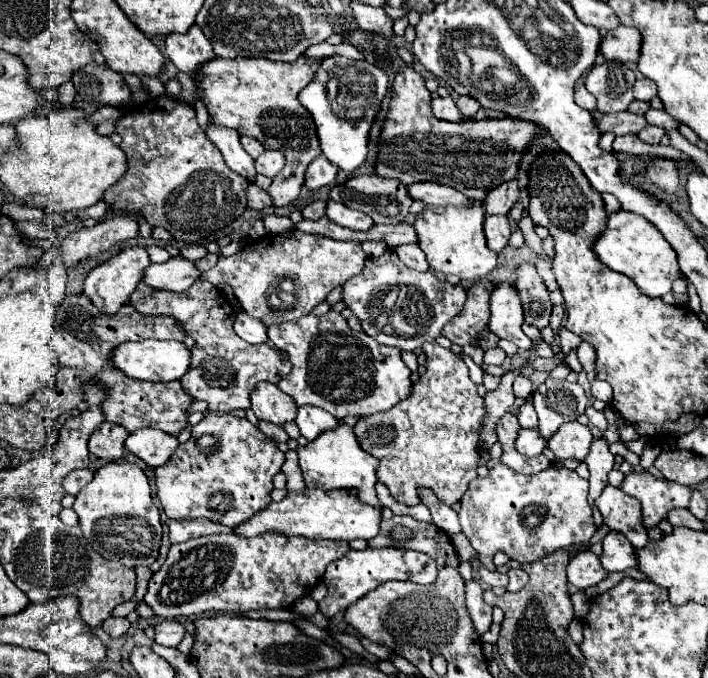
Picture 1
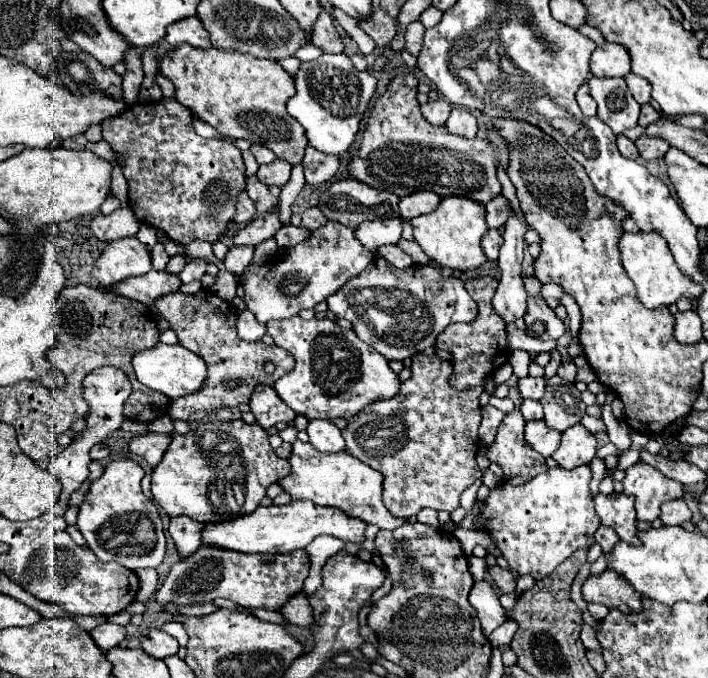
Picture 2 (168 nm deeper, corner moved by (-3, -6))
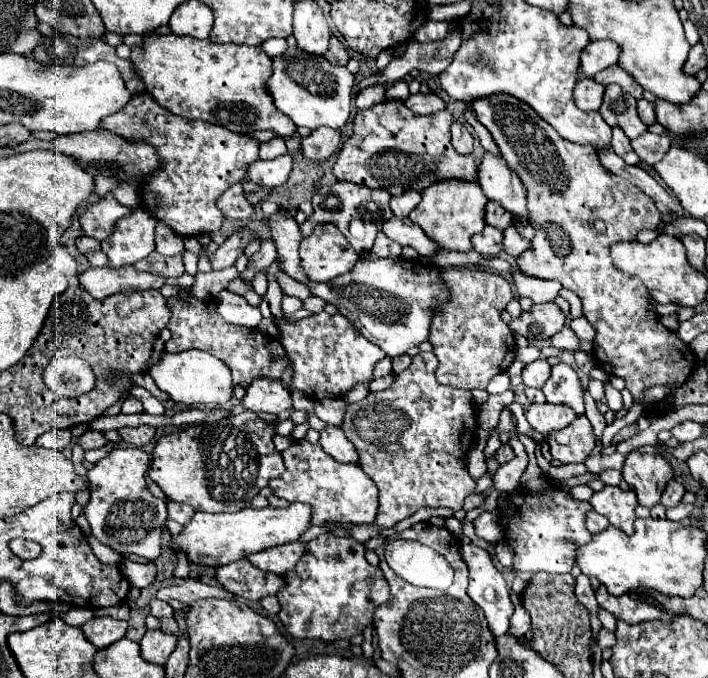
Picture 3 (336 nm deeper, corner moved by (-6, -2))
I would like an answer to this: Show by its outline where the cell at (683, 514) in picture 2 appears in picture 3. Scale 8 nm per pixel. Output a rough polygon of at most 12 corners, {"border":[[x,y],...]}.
{"border":[[679,481],[665,487],[661,503],[675,507],[681,501],[685,487]]}

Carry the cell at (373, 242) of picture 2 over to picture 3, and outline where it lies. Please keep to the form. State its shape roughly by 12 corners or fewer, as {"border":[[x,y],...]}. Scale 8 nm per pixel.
{"border":[[391,217],[381,231],[395,243],[413,247],[423,257],[441,247],[409,217]]}

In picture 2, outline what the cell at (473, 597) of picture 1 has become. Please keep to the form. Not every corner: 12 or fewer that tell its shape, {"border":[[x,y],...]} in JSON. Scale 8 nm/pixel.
{"border":[[476,581],[470,603],[488,637],[506,621],[496,591],[486,581]]}

